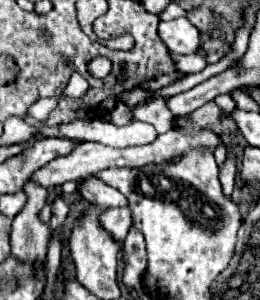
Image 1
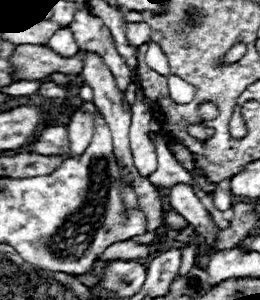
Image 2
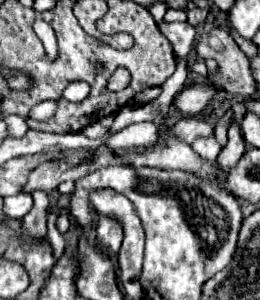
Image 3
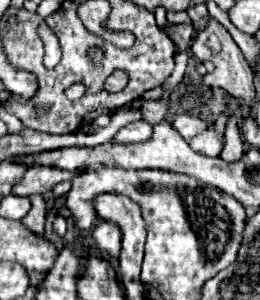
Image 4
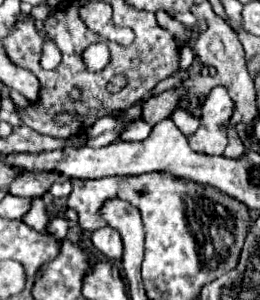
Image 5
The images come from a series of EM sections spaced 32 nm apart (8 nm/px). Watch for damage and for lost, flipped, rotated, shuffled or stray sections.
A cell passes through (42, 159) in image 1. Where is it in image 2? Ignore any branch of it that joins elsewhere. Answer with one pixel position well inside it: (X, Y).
(90, 35)

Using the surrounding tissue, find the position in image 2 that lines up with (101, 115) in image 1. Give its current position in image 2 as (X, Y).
(156, 119)

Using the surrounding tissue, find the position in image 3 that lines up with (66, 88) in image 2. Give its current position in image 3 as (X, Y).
(61, 204)

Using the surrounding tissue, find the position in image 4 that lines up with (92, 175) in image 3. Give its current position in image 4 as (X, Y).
(90, 174)

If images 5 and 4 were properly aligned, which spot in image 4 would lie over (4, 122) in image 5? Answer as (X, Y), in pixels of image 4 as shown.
(1, 121)

